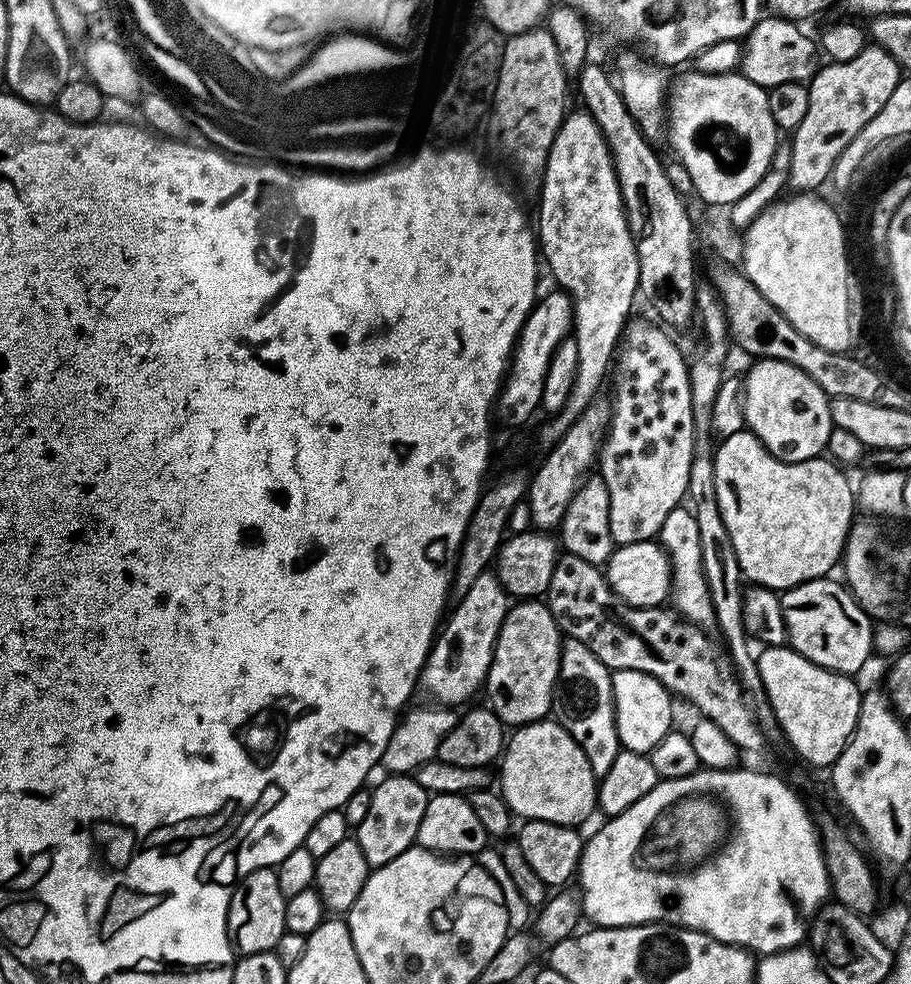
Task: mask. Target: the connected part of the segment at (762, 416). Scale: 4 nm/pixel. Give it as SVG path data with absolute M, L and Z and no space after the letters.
M757 359L743 377L745 384L745 422L747 431L753 432L764 443L766 450L782 462L815 460L827 449L833 430L832 400L810 378L781 360Z

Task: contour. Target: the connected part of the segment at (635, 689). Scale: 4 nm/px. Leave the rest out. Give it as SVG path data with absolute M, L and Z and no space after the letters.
M622 670L612 672L612 693L616 707L616 729L621 745L629 752L651 753L658 742L673 727L672 703L673 697L668 689L645 672L638 670Z

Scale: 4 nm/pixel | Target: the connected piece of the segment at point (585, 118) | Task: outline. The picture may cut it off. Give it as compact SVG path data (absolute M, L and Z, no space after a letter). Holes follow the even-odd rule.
M581 110L574 114L569 113L565 117L560 133L556 135L554 146L551 148L551 154L548 156L545 171L549 176L546 180L544 202L540 206L538 244L542 249L543 263L553 281L574 301L574 332L582 332L584 326L588 386L590 386L590 394L598 394L604 379L607 376L609 379L618 345L633 315L632 303L635 302L636 292L639 293L641 287L636 236L630 223L629 213L626 211L625 197L619 190L620 179L616 176L615 159L603 130L590 112ZM582 308L588 314L586 324L582 324Z

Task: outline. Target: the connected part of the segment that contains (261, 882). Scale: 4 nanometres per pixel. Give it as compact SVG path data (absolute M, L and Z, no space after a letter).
M259 868L236 885L230 910L228 911L228 937L232 939L232 946L240 956L249 956L259 952L270 952L282 938L286 930L286 898L278 887L278 874L275 868Z

